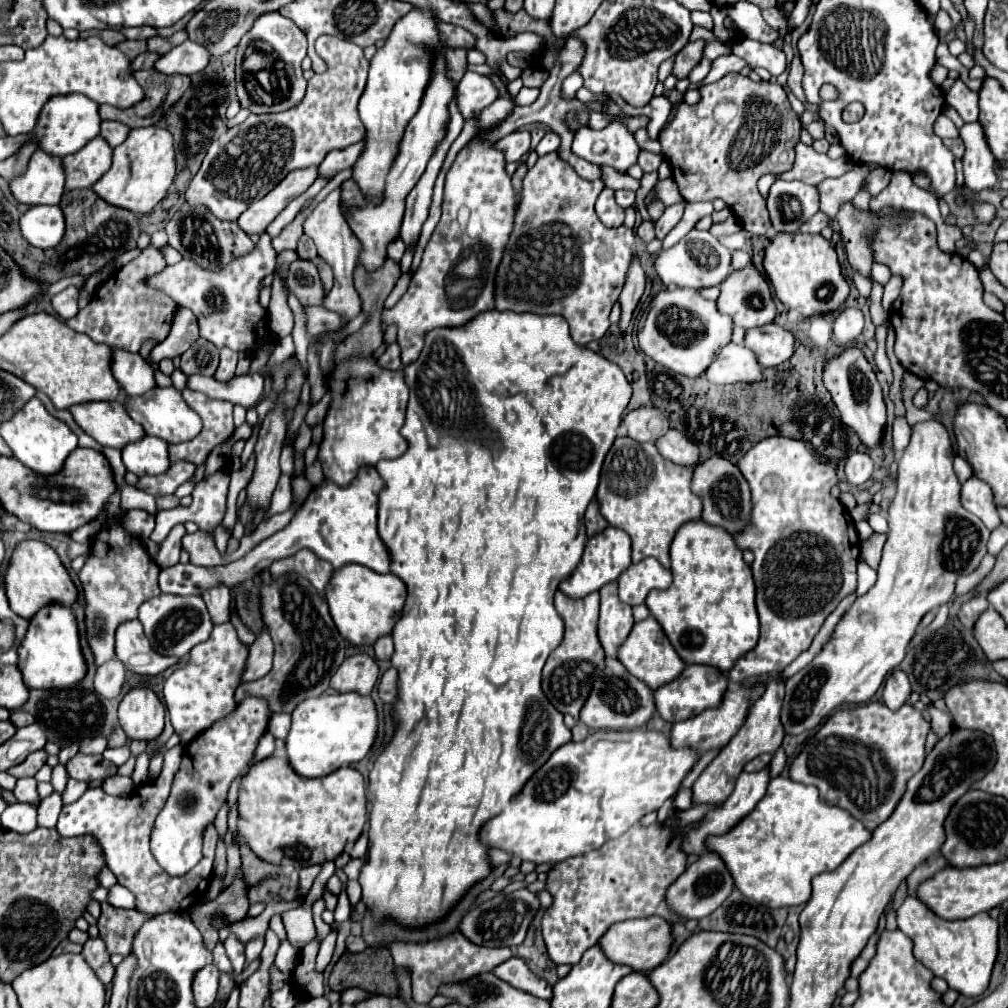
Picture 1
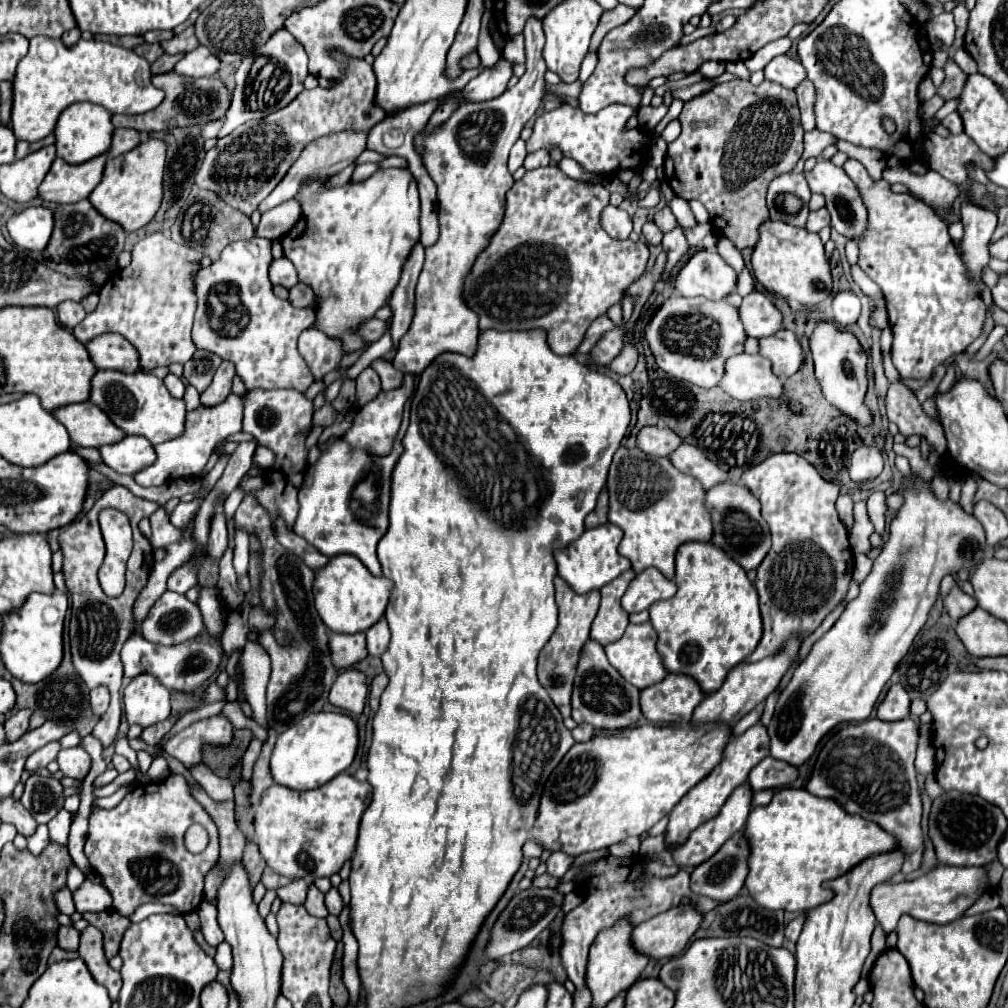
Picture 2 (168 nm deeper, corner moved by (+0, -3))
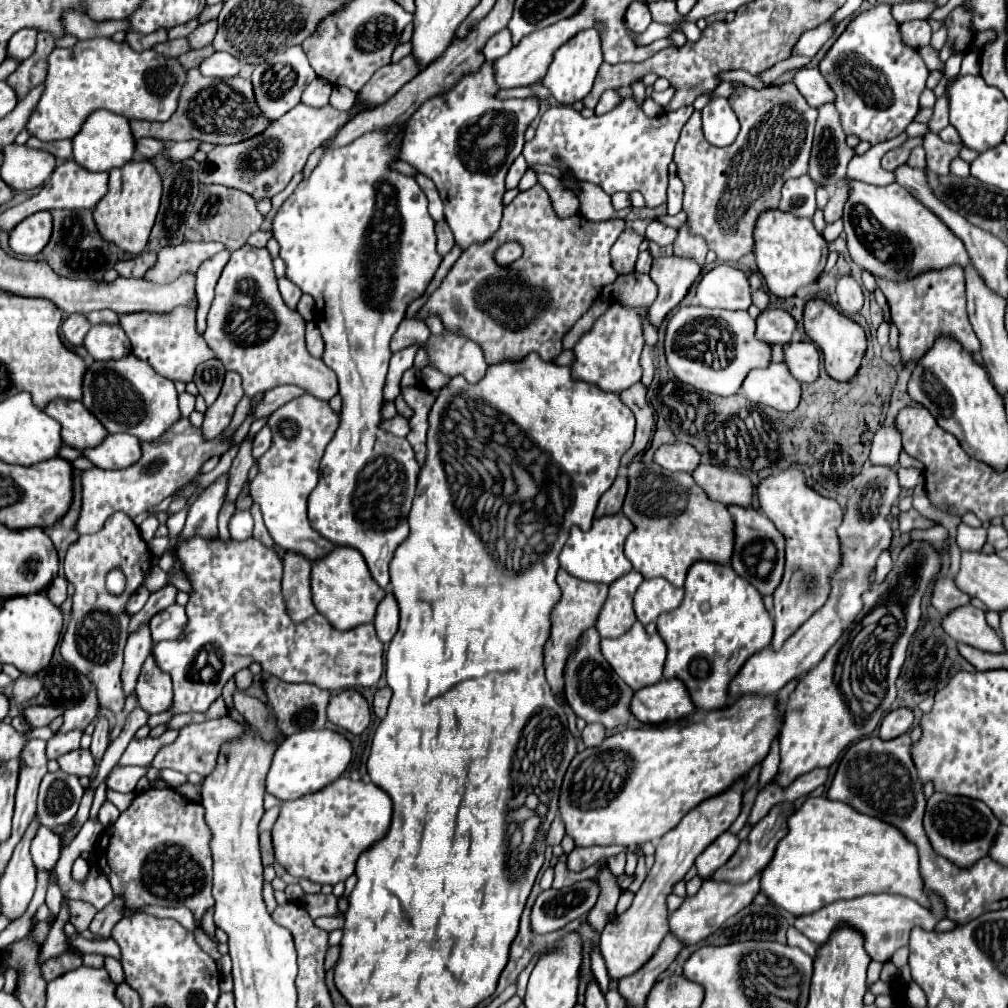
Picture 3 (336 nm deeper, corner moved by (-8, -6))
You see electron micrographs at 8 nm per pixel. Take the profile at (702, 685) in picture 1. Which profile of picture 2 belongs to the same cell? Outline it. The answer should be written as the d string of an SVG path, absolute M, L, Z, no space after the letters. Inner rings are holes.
M669 673L663 681L645 687L639 695L641 713L653 723L687 723L701 701L703 693L695 689L695 681L675 673Z

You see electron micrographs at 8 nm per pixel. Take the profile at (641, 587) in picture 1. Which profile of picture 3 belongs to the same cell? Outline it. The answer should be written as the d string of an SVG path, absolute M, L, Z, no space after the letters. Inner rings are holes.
M663 578L643 580L633 600L635 616L643 626L647 626L649 622L655 622L659 614L675 610L683 598L685 598L685 590L675 588L671 582Z

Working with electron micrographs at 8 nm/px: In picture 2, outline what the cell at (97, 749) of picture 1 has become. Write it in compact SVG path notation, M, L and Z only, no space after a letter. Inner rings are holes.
M115 485L113 489L109 489L103 497L99 497L95 501L93 509L87 515L83 515L75 523L67 525L59 533L59 549L63 553L63 575L65 575L67 591L71 593L71 621L69 621L71 661L73 661L75 671L81 675L81 679L87 683L89 689L103 685L111 693L111 705L109 705L107 713L101 717L101 721L97 723L97 727L93 729L93 735L97 739L101 739L103 747L109 747L117 737L117 729L119 729L123 713L120 695L123 683L123 665L121 665L119 653L121 653L123 643L131 635L131 621L133 621L131 609L133 609L135 597L139 595L139 589L143 589L143 583L147 583L149 571L153 569L153 547L151 547L149 539L145 539L141 535L137 523L139 523L139 519L149 517L157 507L159 507L157 503L135 497L129 489ZM105 507L125 511L127 517L131 519L131 527L133 527L135 547L127 561L127 585L119 597L107 597L97 581L97 571L105 557L105 543L103 543L103 537L99 531L97 515Z

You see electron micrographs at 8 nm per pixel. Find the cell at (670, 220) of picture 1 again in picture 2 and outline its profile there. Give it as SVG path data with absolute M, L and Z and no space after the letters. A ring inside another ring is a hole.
M681 227L665 233L663 237L663 251L667 253L667 263L665 263L665 271L663 271L663 281L667 281L671 277L671 271L675 269L675 265L687 255L689 251L689 243L681 231Z

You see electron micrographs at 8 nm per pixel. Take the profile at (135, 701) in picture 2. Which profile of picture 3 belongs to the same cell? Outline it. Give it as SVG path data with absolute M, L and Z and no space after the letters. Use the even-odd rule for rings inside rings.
M153 656L145 660L135 690L137 690L139 706L147 714L161 714L171 710L171 702L173 702L171 676L161 668L157 668Z

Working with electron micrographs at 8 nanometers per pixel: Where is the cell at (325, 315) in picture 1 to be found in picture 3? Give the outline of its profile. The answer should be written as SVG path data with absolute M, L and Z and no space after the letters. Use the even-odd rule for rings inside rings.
M403 320L403 324L399 324L395 336L391 338L391 350L397 352L411 344L423 346L427 338L429 338L429 328L425 326L423 320Z

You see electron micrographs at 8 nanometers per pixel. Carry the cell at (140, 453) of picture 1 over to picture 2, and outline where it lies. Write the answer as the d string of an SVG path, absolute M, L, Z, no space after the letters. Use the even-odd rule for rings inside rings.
M131 435L123 437L113 445L101 445L99 453L105 465L123 475L137 473L139 469L155 461L153 445L149 441L143 441L143 437L131 437Z

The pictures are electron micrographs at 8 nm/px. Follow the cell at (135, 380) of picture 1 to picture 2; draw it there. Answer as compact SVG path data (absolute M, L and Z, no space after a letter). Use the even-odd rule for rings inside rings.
M103 333L93 337L93 341L89 341L85 347L97 369L123 369L125 373L139 367L139 355L135 349L131 349L131 343L127 343L129 341L117 333Z

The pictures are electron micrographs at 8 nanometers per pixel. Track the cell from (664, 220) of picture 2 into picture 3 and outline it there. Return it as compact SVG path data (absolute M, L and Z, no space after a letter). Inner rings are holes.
M685 222L681 228L677 228L677 238L673 242L673 250L677 254L683 254L683 256L691 256L697 260L699 266L705 264L705 254L707 254L707 242L703 236L699 234L693 234L691 228L689 228L689 222Z

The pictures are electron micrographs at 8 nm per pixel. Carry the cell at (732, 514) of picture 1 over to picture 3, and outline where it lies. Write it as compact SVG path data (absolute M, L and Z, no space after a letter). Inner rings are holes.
M727 506L727 510L733 516L735 522L735 546L733 546L733 556L731 556L731 566L733 570L749 580L761 594L773 594L775 588L781 582L783 576L783 534L773 526L773 522L761 514L757 508L751 512L749 508L739 508L739 506Z

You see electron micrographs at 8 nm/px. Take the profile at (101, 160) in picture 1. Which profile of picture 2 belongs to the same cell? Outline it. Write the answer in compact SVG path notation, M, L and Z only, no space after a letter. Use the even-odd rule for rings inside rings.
M107 155L95 157L95 161L85 161L83 165L69 165L57 157L39 185L37 197L53 203L75 203L87 199L103 177L105 159Z

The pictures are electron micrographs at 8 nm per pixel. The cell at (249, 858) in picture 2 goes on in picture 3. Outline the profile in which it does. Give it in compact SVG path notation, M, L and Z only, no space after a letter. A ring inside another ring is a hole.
M265 832L265 834L261 834L259 840L261 840L261 858L263 858L263 864L271 866L275 862L275 858L273 858L273 846L271 846L271 834Z

